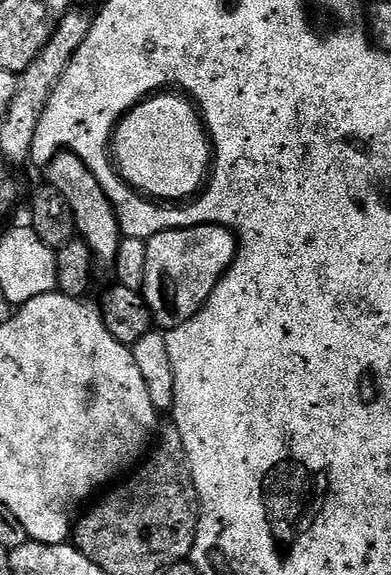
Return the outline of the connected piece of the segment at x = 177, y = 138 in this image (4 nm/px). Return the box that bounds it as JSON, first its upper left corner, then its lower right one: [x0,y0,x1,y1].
[104,85,216,215]

